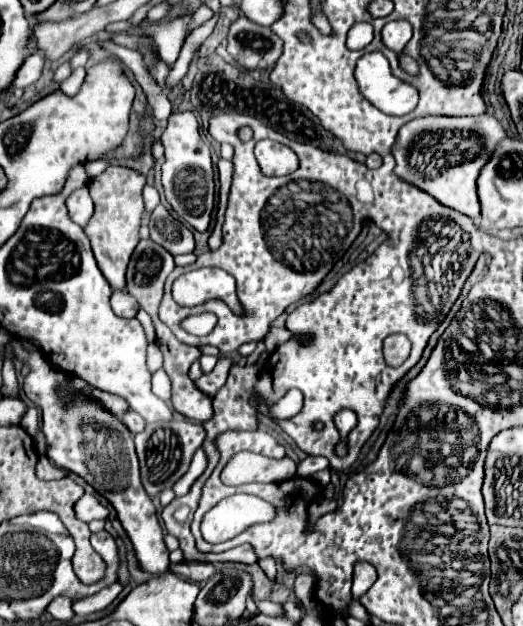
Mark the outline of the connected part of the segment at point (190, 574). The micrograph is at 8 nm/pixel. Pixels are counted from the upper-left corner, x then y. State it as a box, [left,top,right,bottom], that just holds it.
[173,562,215,582]

